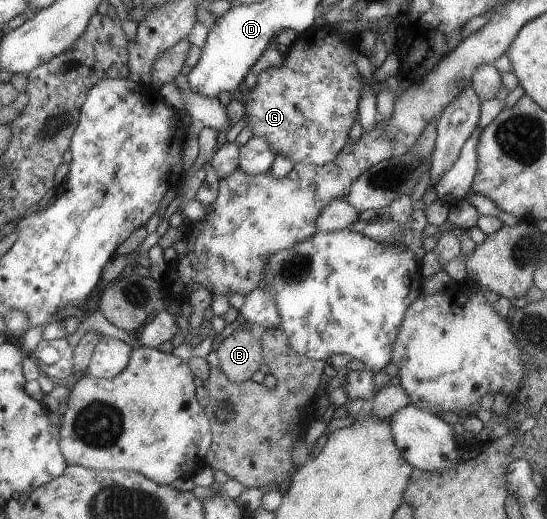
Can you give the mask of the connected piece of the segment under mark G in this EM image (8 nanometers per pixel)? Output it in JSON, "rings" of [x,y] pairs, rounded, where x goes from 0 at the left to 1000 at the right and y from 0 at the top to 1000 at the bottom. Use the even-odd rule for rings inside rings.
{"rings":[[[596,46],[594,50],[567,52],[558,56],[552,66],[543,66],[537,79],[527,89],[528,98],[523,100],[516,116],[516,125],[508,129],[486,131],[483,139],[472,146],[470,168],[453,173],[450,179],[450,191],[446,191],[446,216],[450,225],[450,245],[457,245],[457,256],[461,262],[483,264],[486,272],[501,291],[503,299],[516,299],[516,303],[527,303],[536,314],[556,314],[556,318],[592,318],[600,310],[607,310],[633,279],[633,264],[636,264],[636,249],[651,237],[654,229],[654,191],[658,191],[658,179],[662,179],[662,148],[654,145],[651,137],[651,121],[647,121],[647,110],[654,102],[653,89],[654,67],[645,60],[636,64],[625,64],[623,56],[618,56],[618,46]]]}

